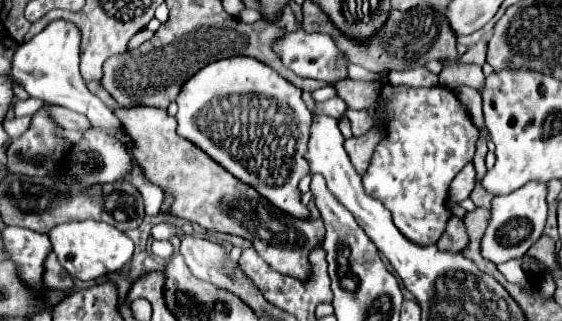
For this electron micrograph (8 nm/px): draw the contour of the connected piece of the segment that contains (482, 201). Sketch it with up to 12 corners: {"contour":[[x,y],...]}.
{"contour":[[479,180],[475,190],[469,198],[479,208],[489,208],[493,194],[485,192],[479,186]]}

